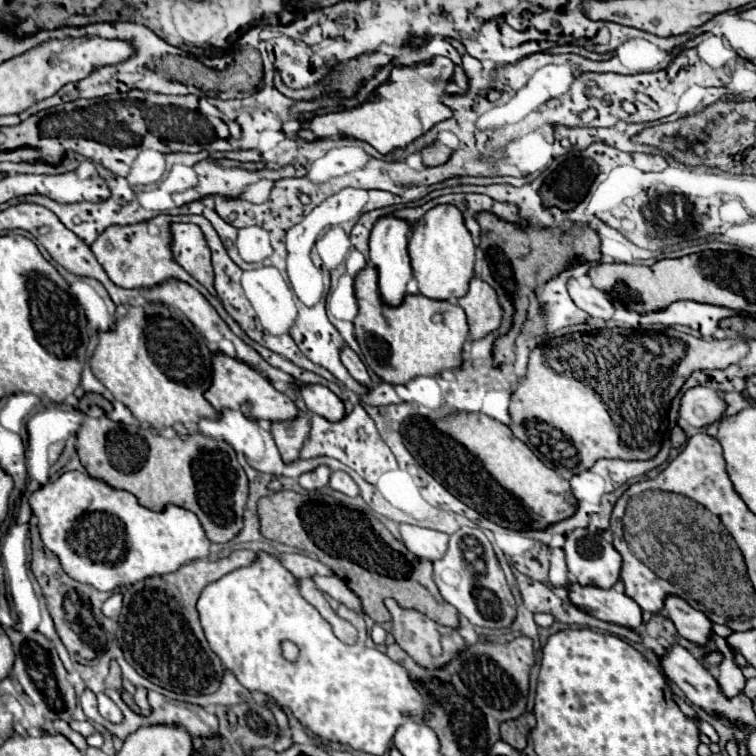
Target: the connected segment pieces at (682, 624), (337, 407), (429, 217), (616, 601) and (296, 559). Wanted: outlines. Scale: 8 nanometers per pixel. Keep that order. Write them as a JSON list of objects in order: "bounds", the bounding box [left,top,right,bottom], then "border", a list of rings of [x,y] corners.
[{"bounds":[664,596,712,646],"border":[[[678,596],[666,598],[664,612],[674,622],[678,634],[686,638],[688,642],[694,642],[698,646],[706,646],[712,634],[712,622],[698,610],[694,610],[686,600]]]},{"bounds":[292,384,346,422],"border":[[[292,384],[292,388],[304,400],[304,404],[310,412],[324,416],[330,422],[344,418],[344,414],[346,414],[344,404],[330,388],[326,388],[322,384],[302,384],[302,386]]]},{"bounds":[408,204,474,302],"border":[[[444,204],[428,210],[414,224],[412,238],[408,240],[408,254],[420,292],[432,300],[456,302],[462,298],[474,276],[474,250],[472,236],[466,230],[462,212],[456,206]]]},{"bounds":[568,582,642,630],"border":[[[572,582],[568,592],[574,606],[578,606],[580,610],[588,612],[598,620],[618,624],[630,630],[642,626],[642,608],[620,588],[602,590],[602,588],[580,586]]]},{"bounds":[278,554,334,580],"border":[[[280,554],[278,560],[284,564],[284,568],[288,568],[288,572],[292,572],[292,576],[296,580],[302,580],[302,578],[310,578],[314,574],[320,574],[320,576],[334,576],[334,572],[322,564],[320,560],[314,560],[310,556],[304,556],[304,554]]]}]

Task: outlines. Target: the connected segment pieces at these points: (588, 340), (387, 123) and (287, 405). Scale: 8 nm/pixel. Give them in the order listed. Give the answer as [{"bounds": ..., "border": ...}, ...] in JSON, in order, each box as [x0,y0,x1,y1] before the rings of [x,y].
[{"bounds":[510,328,748,480],"border":[[[612,328],[594,334],[576,332],[552,338],[532,350],[528,374],[512,392],[510,430],[548,468],[566,480],[572,478],[572,474],[592,468],[592,464],[600,458],[650,460],[660,452],[662,442],[668,436],[670,422],[666,420],[666,412],[686,378],[694,370],[724,370],[746,356],[746,352],[748,348],[736,338],[704,340],[674,328],[658,332]]]},{"bounds":[308,56,454,156],"border":[[[436,56],[430,64],[422,64],[422,66],[394,68],[390,76],[390,84],[384,84],[376,90],[376,94],[380,96],[378,102],[366,102],[354,110],[316,116],[308,122],[308,126],[318,138],[348,136],[368,142],[382,156],[390,154],[396,148],[406,148],[410,142],[426,134],[438,122],[452,118],[452,110],[440,100],[446,84],[452,80],[452,74],[454,74],[454,64],[444,56]]]},{"bounds":[204,354,298,422],"border":[[[216,354],[214,356],[214,364],[212,364],[212,386],[208,388],[208,392],[204,394],[206,400],[218,408],[218,412],[224,410],[242,410],[242,412],[250,412],[252,410],[252,420],[270,420],[270,422],[280,422],[280,420],[294,420],[298,416],[298,406],[282,392],[274,390],[274,386],[252,366]]]}]

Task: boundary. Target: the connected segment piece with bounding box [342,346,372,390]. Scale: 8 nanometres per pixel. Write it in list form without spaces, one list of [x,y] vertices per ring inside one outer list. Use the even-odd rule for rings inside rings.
[[[348,346],[342,348],[342,364],[348,368],[348,372],[352,374],[352,378],[360,384],[364,384],[368,390],[372,388],[372,382],[370,382],[370,376],[366,372],[366,366],[362,364],[362,360],[358,358],[358,354],[354,350],[350,350]]]

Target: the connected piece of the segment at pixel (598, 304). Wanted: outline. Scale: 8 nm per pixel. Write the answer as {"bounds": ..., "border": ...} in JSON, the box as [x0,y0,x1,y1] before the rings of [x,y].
{"bounds":[568,280,614,320],"border":[[[570,280],[568,282],[568,292],[570,298],[574,300],[574,304],[578,308],[582,308],[584,312],[588,312],[590,316],[602,318],[602,320],[610,320],[614,316],[614,306],[610,304],[610,300],[606,298],[606,294],[598,288],[594,288],[594,284],[590,280]]]}

